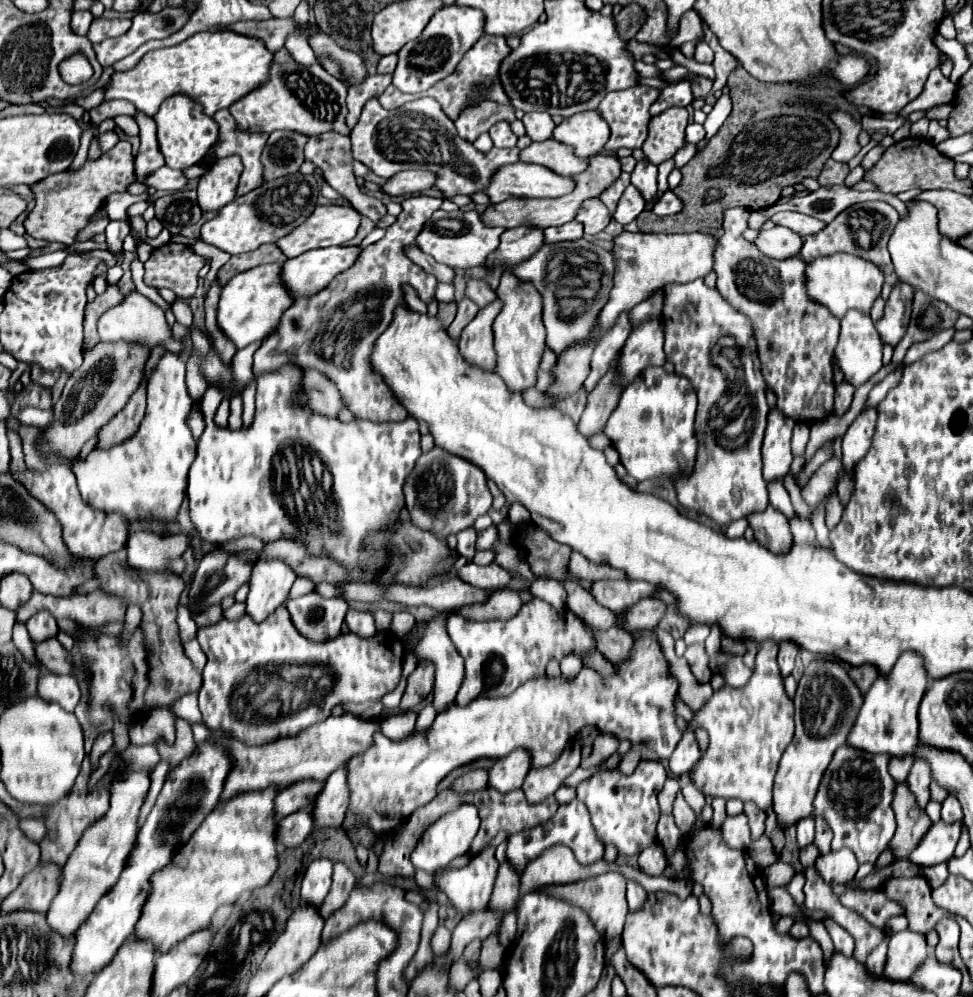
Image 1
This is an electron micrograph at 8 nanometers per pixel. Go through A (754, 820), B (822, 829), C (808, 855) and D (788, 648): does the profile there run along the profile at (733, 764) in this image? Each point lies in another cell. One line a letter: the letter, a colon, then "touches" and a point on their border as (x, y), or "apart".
A: touches (755, 805)
B: apart
C: apart
D: touches (778, 663)

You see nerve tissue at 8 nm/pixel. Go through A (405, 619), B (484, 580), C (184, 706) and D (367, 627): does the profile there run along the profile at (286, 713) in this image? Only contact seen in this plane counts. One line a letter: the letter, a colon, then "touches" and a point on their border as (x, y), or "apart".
A: touches (395, 635)
B: apart
C: touches (199, 708)
D: touches (363, 636)

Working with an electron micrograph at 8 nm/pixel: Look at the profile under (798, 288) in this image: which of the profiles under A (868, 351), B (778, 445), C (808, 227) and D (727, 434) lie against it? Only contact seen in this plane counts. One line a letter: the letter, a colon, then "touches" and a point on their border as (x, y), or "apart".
A: touches (838, 338)
B: touches (786, 415)
C: apart
D: touches (752, 330)

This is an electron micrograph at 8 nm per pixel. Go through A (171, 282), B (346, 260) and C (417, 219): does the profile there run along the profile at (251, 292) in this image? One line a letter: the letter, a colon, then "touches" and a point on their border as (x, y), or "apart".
A: apart
B: touches (283, 284)
C: touches (280, 317)

